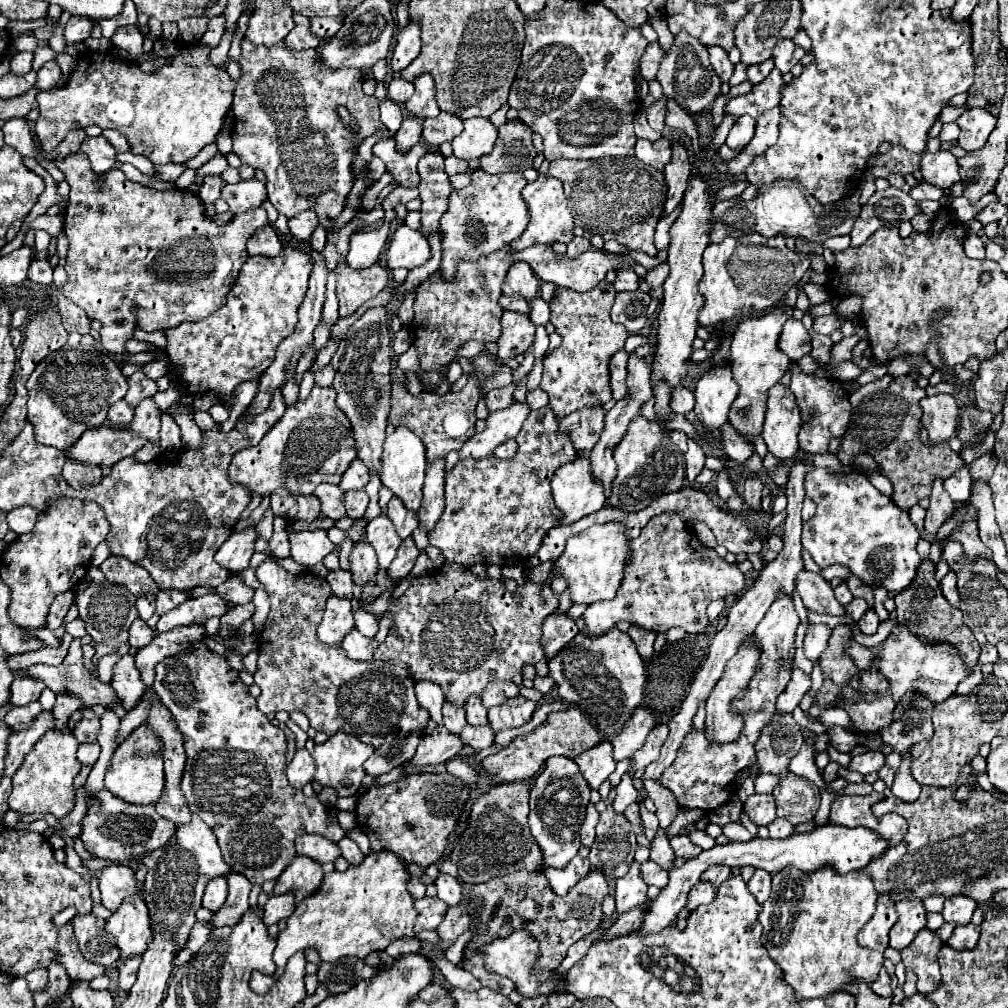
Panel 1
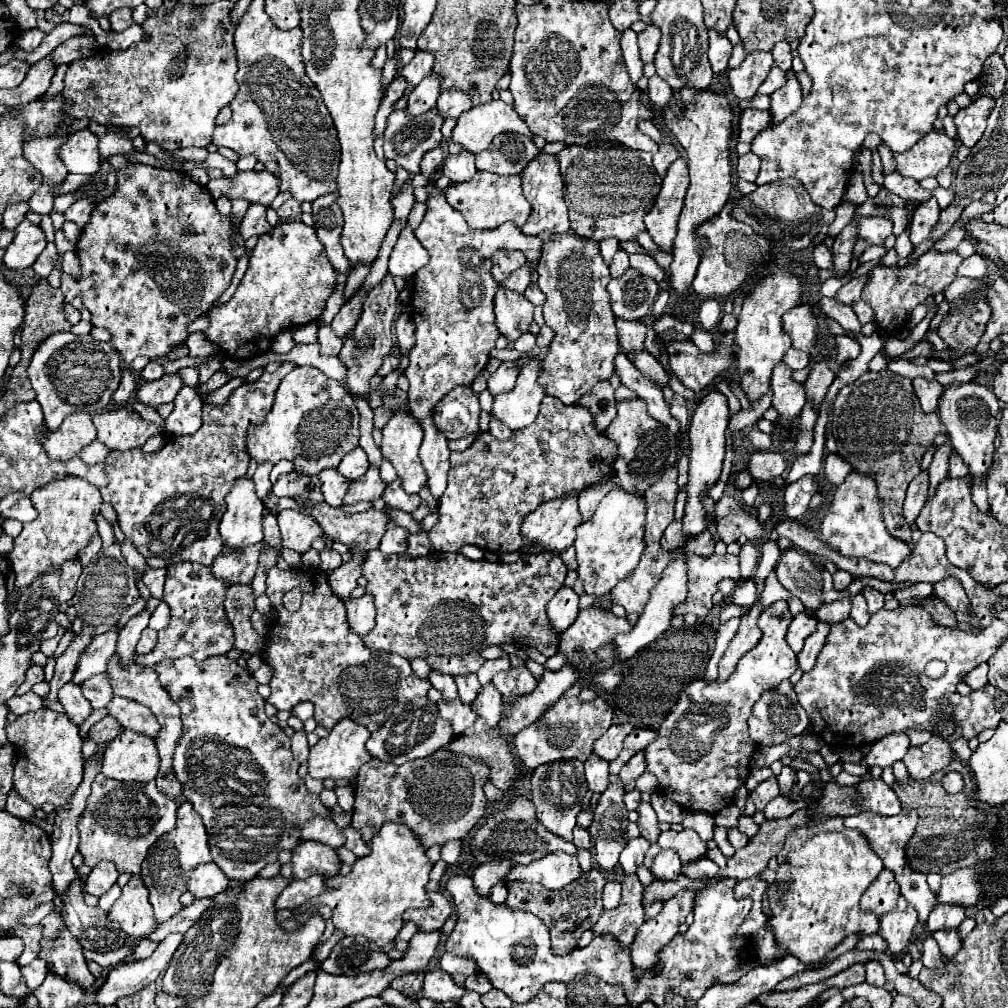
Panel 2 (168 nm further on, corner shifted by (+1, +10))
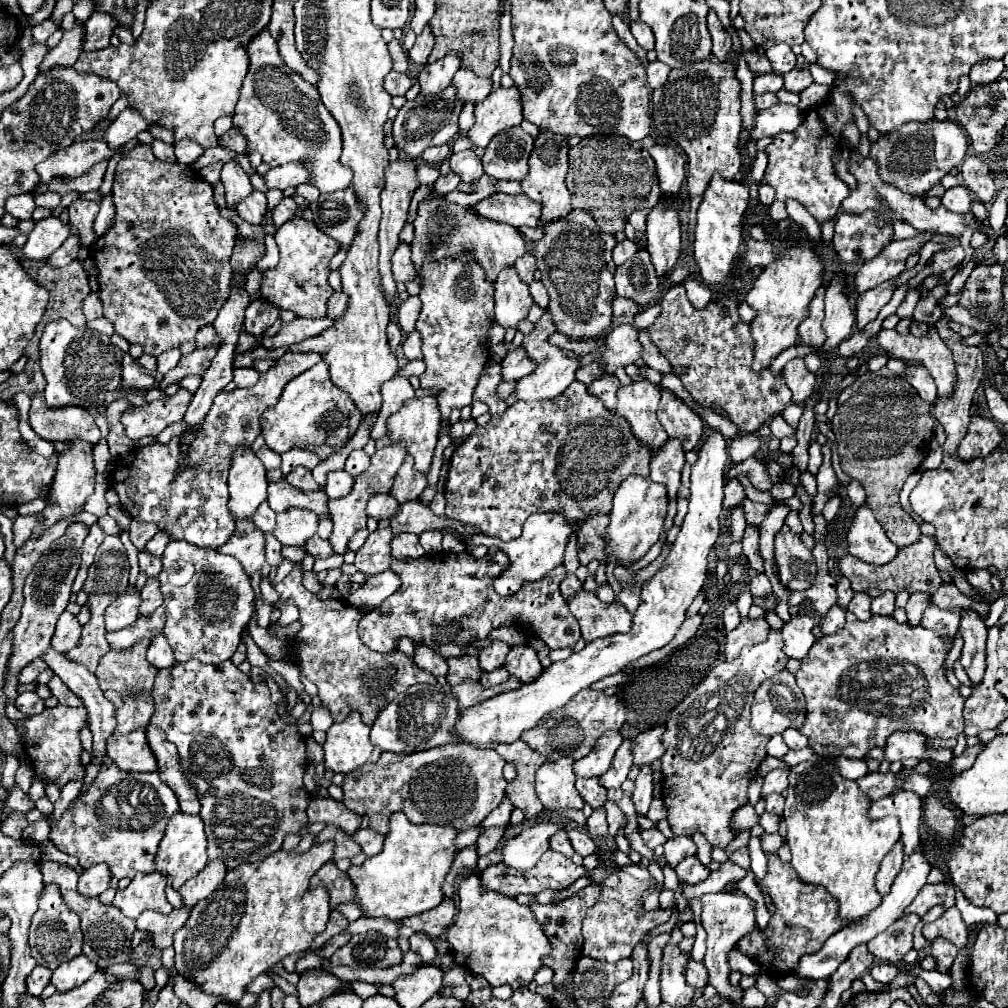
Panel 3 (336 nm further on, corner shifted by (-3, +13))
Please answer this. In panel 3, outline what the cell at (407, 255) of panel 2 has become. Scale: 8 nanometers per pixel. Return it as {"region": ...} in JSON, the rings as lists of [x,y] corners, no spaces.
{"region":[[[400,243],[392,255],[392,273],[396,283],[408,283],[414,279],[414,265],[410,261],[410,245]]]}

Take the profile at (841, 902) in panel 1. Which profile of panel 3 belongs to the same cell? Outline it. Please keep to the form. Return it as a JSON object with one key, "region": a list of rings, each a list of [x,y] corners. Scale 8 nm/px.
{"region":[[[818,759],[818,761],[804,761],[790,769],[788,775],[788,795],[786,795],[786,807],[784,807],[784,821],[788,827],[786,841],[792,851],[792,867],[796,869],[800,881],[822,885],[840,905],[840,919],[854,921],[858,917],[868,915],[872,909],[876,909],[882,903],[882,895],[878,893],[874,885],[874,877],[878,873],[878,867],[892,849],[892,845],[900,839],[900,825],[896,817],[884,817],[884,819],[870,819],[870,797],[860,791],[856,781],[848,781],[840,775],[834,763],[830,759]]]}

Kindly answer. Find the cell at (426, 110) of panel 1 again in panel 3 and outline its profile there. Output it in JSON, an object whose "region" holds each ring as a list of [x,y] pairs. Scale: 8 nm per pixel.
{"region":[[[426,25],[424,31],[416,37],[416,43],[414,43],[414,47],[408,51],[408,55],[410,55],[410,59],[412,59],[414,63],[424,65],[426,59],[428,59],[428,55],[430,55],[430,51],[432,51],[432,47],[434,47],[434,35],[432,35],[432,31],[430,31],[430,25]]]}

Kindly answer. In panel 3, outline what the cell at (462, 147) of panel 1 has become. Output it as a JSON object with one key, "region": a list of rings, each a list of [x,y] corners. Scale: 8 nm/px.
{"region":[[[498,87],[476,105],[474,115],[476,123],[468,131],[468,139],[476,147],[486,147],[496,133],[522,123],[524,117],[520,105],[520,91],[516,87]]]}

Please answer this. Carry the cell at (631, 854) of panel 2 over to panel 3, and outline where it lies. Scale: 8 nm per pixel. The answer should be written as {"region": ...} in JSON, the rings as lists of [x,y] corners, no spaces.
{"region":[[[646,829],[646,831],[642,831],[642,839],[644,839],[644,843],[646,843],[650,849],[666,843],[666,837],[664,837],[658,829]]]}

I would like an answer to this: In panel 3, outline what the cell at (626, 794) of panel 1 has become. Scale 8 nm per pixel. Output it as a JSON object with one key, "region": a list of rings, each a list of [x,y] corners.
{"region":[[[658,725],[658,727],[652,727],[634,737],[632,755],[634,755],[634,763],[638,767],[642,767],[644,763],[652,763],[664,755],[666,749],[662,745],[662,733],[664,733],[664,725]]]}

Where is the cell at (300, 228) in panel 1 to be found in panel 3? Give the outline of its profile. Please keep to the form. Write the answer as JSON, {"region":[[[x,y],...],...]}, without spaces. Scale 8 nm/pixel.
{"region":[[[284,197],[284,199],[280,201],[280,205],[272,211],[272,221],[274,221],[274,225],[276,225],[276,227],[284,225],[284,223],[290,221],[292,217],[296,217],[296,211],[298,211],[298,205],[294,203],[294,199]]]}

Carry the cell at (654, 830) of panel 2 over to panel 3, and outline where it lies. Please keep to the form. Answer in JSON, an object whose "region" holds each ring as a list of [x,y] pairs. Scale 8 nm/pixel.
{"region":[[[644,765],[634,783],[636,783],[636,787],[634,787],[634,793],[632,793],[632,801],[636,805],[636,813],[646,815],[650,801],[652,801],[652,789],[654,789],[652,787],[652,767]]]}

